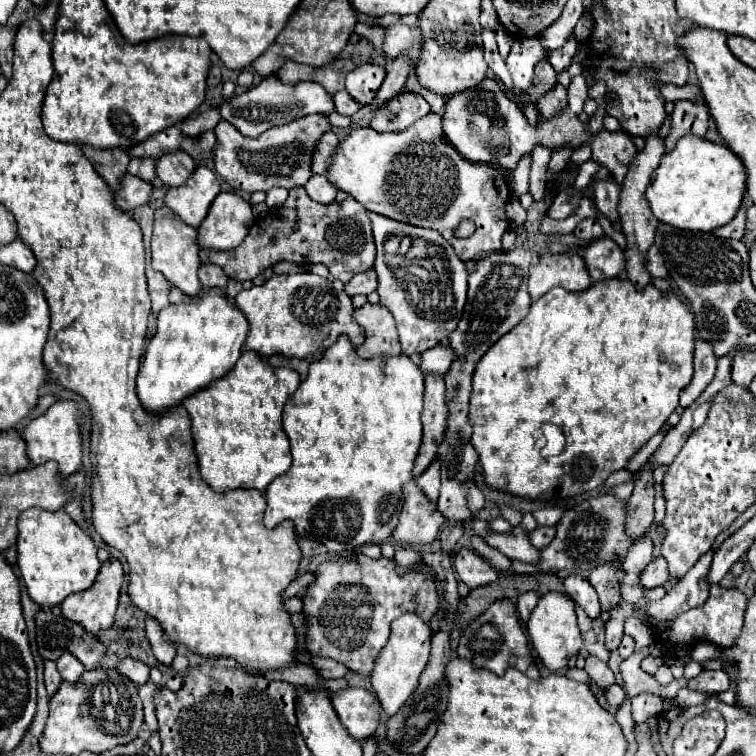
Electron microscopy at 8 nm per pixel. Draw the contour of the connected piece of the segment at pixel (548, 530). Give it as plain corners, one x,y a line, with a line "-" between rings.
536,527
532,533
530,533
530,543
536,547
536,549
544,549
556,535
556,527

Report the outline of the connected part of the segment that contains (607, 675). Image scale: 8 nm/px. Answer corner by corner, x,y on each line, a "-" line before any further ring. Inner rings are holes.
588,655
588,657
586,657
584,671
586,671
586,673
590,675
590,679
592,679
594,683
598,683
602,689
606,689
608,685
614,683
614,673
610,671
610,667
608,667
604,661
600,661
598,657
594,657
594,655

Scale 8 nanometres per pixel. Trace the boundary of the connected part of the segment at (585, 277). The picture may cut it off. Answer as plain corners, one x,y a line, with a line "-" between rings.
540,253
536,265
530,267
528,293
532,301
540,299
552,287
564,287
566,291
584,291
590,287
590,275
584,259
578,253

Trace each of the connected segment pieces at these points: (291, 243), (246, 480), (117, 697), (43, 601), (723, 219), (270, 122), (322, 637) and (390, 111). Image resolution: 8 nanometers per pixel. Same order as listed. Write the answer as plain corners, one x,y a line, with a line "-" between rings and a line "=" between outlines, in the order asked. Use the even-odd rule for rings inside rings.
304,187
290,189
290,195
282,207
270,209
266,215
258,217
246,239
236,249
200,249
202,263
220,265
230,279
240,283
254,279
278,261
290,261
296,265
322,263
330,269
334,279
348,283
356,273
364,273
374,267
374,255
376,247
368,213
358,201
354,201
354,197
348,197
340,205
336,201
320,205
308,197
=
244,351
232,373
182,401
192,421
200,473
208,485
218,491
266,491
270,481
290,469
292,455
282,429
282,409
298,385
300,375
292,367
272,367
254,351
=
96,667
82,675
78,685
62,681
58,693
50,699
50,715
40,737
40,749
48,755
78,755
80,751
102,753
138,737
144,723
142,701
136,685
116,669
=
26,509
18,517
18,569
20,579
34,603
40,607
60,605
68,595
88,589
100,569
96,545
64,511
=
686,135
672,151
662,155
662,161
646,189
646,199
660,223
684,231
708,233
734,219
744,193
744,165
728,147
712,143
704,137
=
268,77
260,85
248,89
246,93
220,103
218,111
222,119
230,121
244,137
260,137
266,129
274,125
286,125
304,115
312,115
312,113
330,115
334,111
334,101
318,83
302,81
302,83
286,85
274,77
=
354,555
350,561
326,561
316,569
316,581
306,589
302,613
306,617
306,645
312,655
330,657
342,665
346,665
352,673
368,675
374,667
374,657
380,653
382,645
386,645
390,635
390,623
412,611
426,613
426,619
432,619
440,609
440,597
434,579
424,569
412,569
406,573
398,573
394,559
370,559
366,555
=
404,91
398,97
394,97
390,103
382,105
382,109
376,109
370,127
376,131
404,131
414,121
422,119
430,113
430,105
422,95

